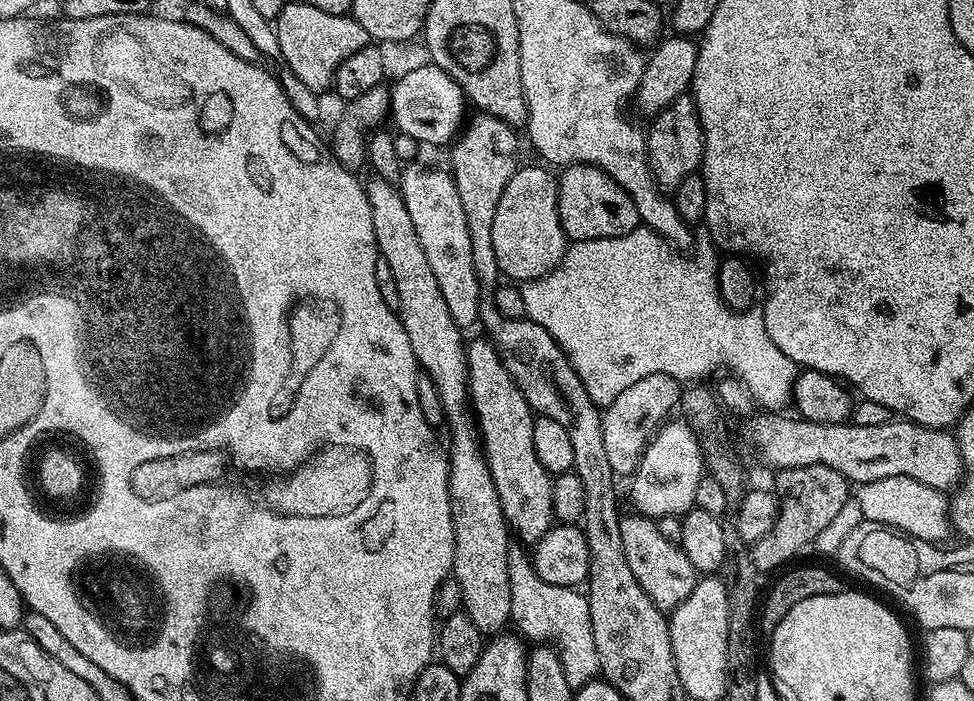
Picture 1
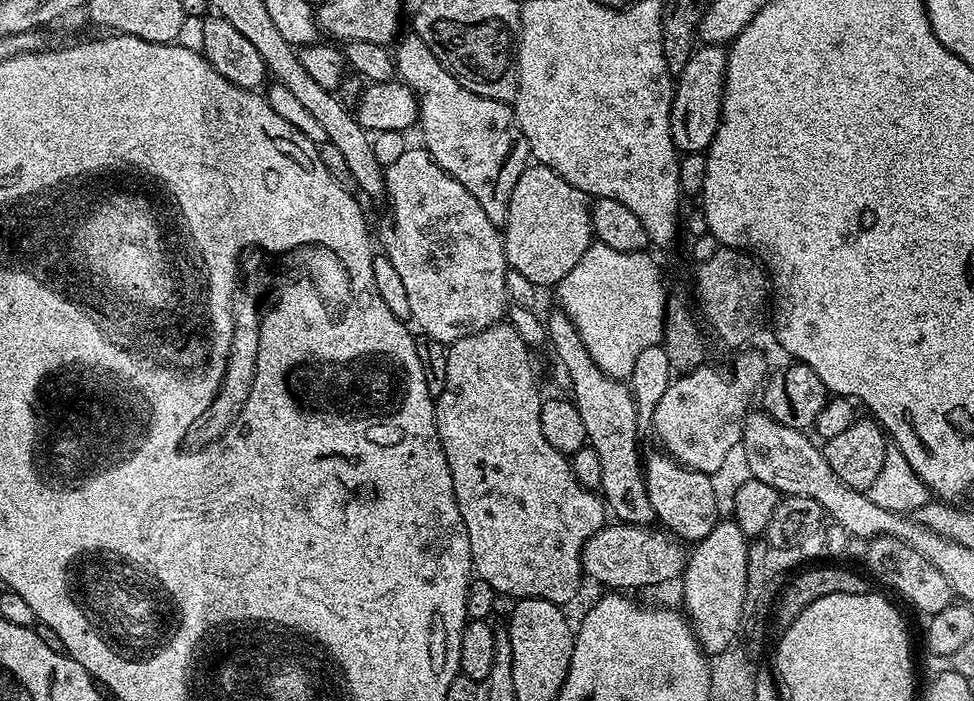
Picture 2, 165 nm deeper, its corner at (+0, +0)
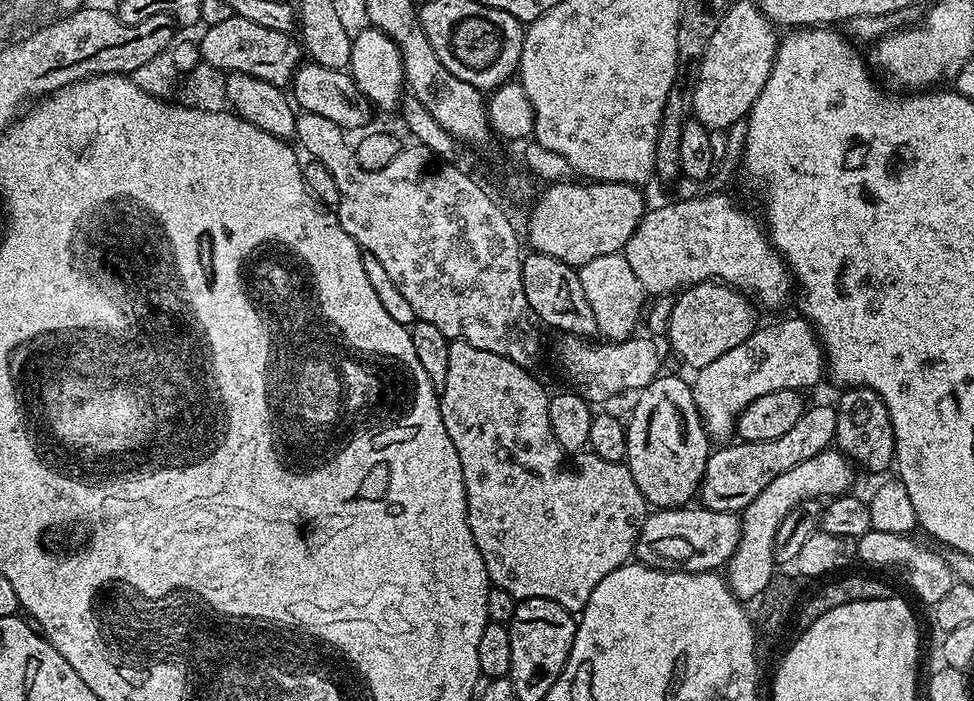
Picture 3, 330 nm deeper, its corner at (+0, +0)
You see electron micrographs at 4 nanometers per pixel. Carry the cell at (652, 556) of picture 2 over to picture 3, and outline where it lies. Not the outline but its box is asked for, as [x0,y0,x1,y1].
[635,507,741,572]

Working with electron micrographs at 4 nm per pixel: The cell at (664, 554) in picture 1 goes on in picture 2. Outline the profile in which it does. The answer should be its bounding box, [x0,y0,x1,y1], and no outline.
[546,310,656,525]

